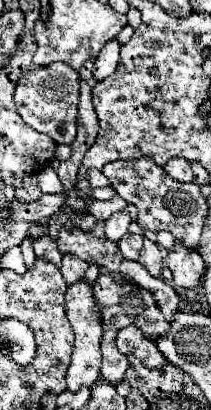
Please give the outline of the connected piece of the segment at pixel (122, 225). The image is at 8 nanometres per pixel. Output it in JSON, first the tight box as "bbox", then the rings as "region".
{"bbox":[106,212,130,242],"region":[[[116,212],[106,220],[106,236],[112,242],[120,242],[122,236],[128,232],[128,224],[130,224],[130,216],[126,212]]]}

